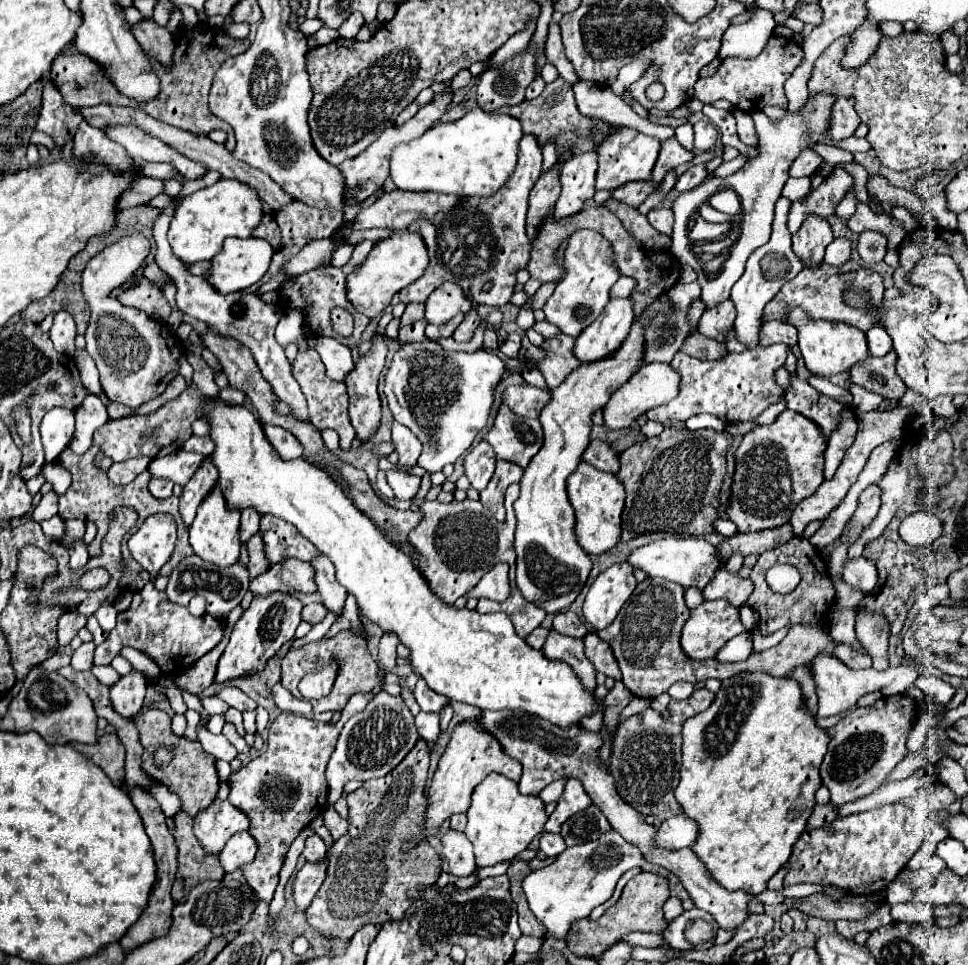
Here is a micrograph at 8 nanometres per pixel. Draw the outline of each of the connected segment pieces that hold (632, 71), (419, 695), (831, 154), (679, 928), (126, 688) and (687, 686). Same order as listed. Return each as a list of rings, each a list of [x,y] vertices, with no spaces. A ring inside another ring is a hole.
[[[637,59],[637,61],[633,61],[633,63],[627,63],[627,65],[619,71],[619,75],[617,75],[615,83],[611,85],[611,89],[613,89],[617,95],[621,95],[629,85],[633,85],[633,83],[643,75],[643,71],[647,69],[647,65],[649,65],[649,61],[641,61],[641,59]]]
[[[423,679],[417,681],[413,695],[415,695],[415,699],[417,699],[417,703],[419,703],[419,707],[421,707],[423,711],[435,711],[435,713],[439,713],[441,707],[449,701],[447,697],[439,695],[439,693],[435,693],[435,691],[431,691],[431,689],[427,689],[427,683],[425,683]]]
[[[811,145],[811,151],[819,153],[823,157],[823,161],[833,165],[833,167],[837,167],[841,163],[847,163],[847,161],[853,161],[853,155],[849,151],[837,151],[831,145]]]
[[[691,909],[691,911],[683,911],[679,917],[675,917],[667,929],[663,931],[663,939],[667,945],[675,947],[675,949],[693,949],[693,945],[685,939],[685,925],[689,921],[695,921],[695,919],[703,919],[707,923],[713,925],[713,931],[716,934],[719,926],[715,922],[715,919],[709,915],[709,913],[703,913],[701,909]]]
[[[131,669],[127,675],[111,687],[111,703],[123,717],[133,717],[141,711],[143,697],[147,691],[147,677],[139,669]]]
[[[676,682],[669,689],[668,693],[672,699],[683,700],[691,696],[694,691],[694,685],[688,682]]]

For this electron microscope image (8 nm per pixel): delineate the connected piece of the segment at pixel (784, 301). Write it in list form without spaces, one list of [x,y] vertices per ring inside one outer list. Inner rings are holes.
[[[847,261],[841,267],[831,267],[821,263],[819,267],[811,267],[811,269],[803,269],[795,279],[787,281],[781,291],[771,299],[771,303],[767,303],[765,307],[765,315],[763,321],[773,321],[773,319],[783,319],[793,307],[803,307],[807,311],[807,315],[811,319],[827,319],[827,321],[843,321],[849,325],[859,327],[861,331],[871,329],[871,325],[879,325],[879,313],[875,313],[875,309],[855,309],[851,305],[847,305],[847,301],[843,301],[843,295],[847,293],[847,289],[863,289],[871,301],[871,305],[879,305],[879,301],[883,301],[883,277],[867,267],[861,267],[855,261]]]

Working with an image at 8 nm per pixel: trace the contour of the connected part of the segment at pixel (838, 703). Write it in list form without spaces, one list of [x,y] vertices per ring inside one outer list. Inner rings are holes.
[[[819,653],[813,657],[813,661],[809,663],[811,667],[811,675],[815,681],[815,691],[819,697],[819,717],[829,717],[829,715],[837,715],[845,709],[849,709],[851,705],[855,705],[863,695],[879,691],[883,695],[897,695],[897,693],[905,693],[907,687],[911,687],[915,683],[915,679],[919,677],[919,673],[915,671],[915,667],[889,667],[885,671],[877,671],[873,667],[869,669],[851,669],[847,665],[843,665],[835,655],[827,655],[827,653]]]

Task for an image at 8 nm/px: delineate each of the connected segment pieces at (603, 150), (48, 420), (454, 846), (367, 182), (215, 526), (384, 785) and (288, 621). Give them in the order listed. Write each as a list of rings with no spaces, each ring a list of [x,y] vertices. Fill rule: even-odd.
[[[615,125],[615,133],[611,139],[607,139],[599,147],[599,171],[597,171],[597,189],[607,189],[613,191],[629,181],[639,181],[639,179],[649,179],[651,169],[657,161],[661,149],[661,141],[649,135],[639,133],[633,127],[627,125]]]
[[[51,409],[41,421],[41,439],[45,449],[45,461],[57,461],[67,447],[75,429],[75,417],[69,409]]]
[[[447,829],[447,833],[441,837],[441,843],[449,871],[459,877],[471,875],[475,869],[475,855],[471,849],[471,841],[467,841],[467,835],[463,831]]]
[[[447,85],[447,91],[435,93],[433,101],[427,103],[427,107],[421,107],[421,109],[417,111],[417,115],[411,117],[405,125],[393,125],[393,127],[389,127],[385,133],[381,133],[381,137],[379,137],[375,143],[369,145],[367,151],[359,153],[359,157],[349,159],[349,161],[345,161],[345,163],[339,167],[341,173],[345,175],[345,181],[347,181],[347,193],[345,193],[347,205],[355,205],[357,201],[363,203],[367,197],[371,197],[371,195],[375,193],[377,187],[381,187],[381,185],[385,183],[385,179],[389,177],[389,163],[391,163],[391,153],[393,153],[395,145],[407,143],[407,141],[411,141],[411,139],[419,139],[435,121],[441,119],[441,115],[445,113],[447,105],[451,103],[451,99],[453,99],[453,89],[451,89],[451,85]]]
[[[215,485],[215,491],[211,491],[203,499],[203,505],[199,505],[199,513],[189,529],[189,543],[195,555],[219,567],[233,565],[239,559],[239,517],[241,509],[227,509],[227,501],[223,501],[219,485]]]
[[[419,739],[415,743],[415,749],[407,753],[403,759],[403,765],[395,769],[395,773],[389,773],[381,779],[365,781],[361,789],[347,795],[349,803],[349,831],[333,843],[333,847],[327,851],[329,865],[327,865],[327,879],[317,891],[315,899],[307,907],[307,919],[309,923],[323,935],[351,939],[355,931],[367,923],[381,925],[387,919],[401,919],[405,915],[405,909],[409,907],[409,899],[415,897],[415,891],[419,885],[435,883],[441,871],[441,857],[435,853],[431,843],[423,837],[423,823],[427,813],[427,771],[429,771],[429,757],[431,749],[427,749],[427,743]],[[411,837],[421,837],[421,841],[409,849],[401,851],[403,843]]]
[[[269,593],[267,597],[255,597],[231,631],[227,649],[217,665],[215,681],[223,683],[239,675],[251,675],[255,671],[261,671],[265,667],[265,661],[275,655],[285,641],[293,639],[295,629],[301,623],[301,611],[303,603],[291,593]]]

